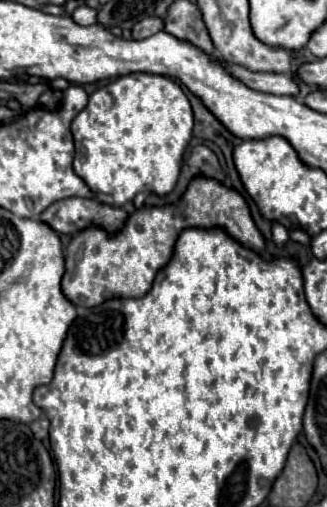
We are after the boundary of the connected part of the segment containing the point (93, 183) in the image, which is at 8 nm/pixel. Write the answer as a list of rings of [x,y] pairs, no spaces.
[[[129,73],[113,79],[89,95],[87,107],[71,123],[75,139],[75,173],[87,183],[97,199],[111,207],[123,207],[139,191],[151,189],[157,195],[169,193],[179,177],[181,157],[193,133],[193,109],[179,83],[165,75]]]

